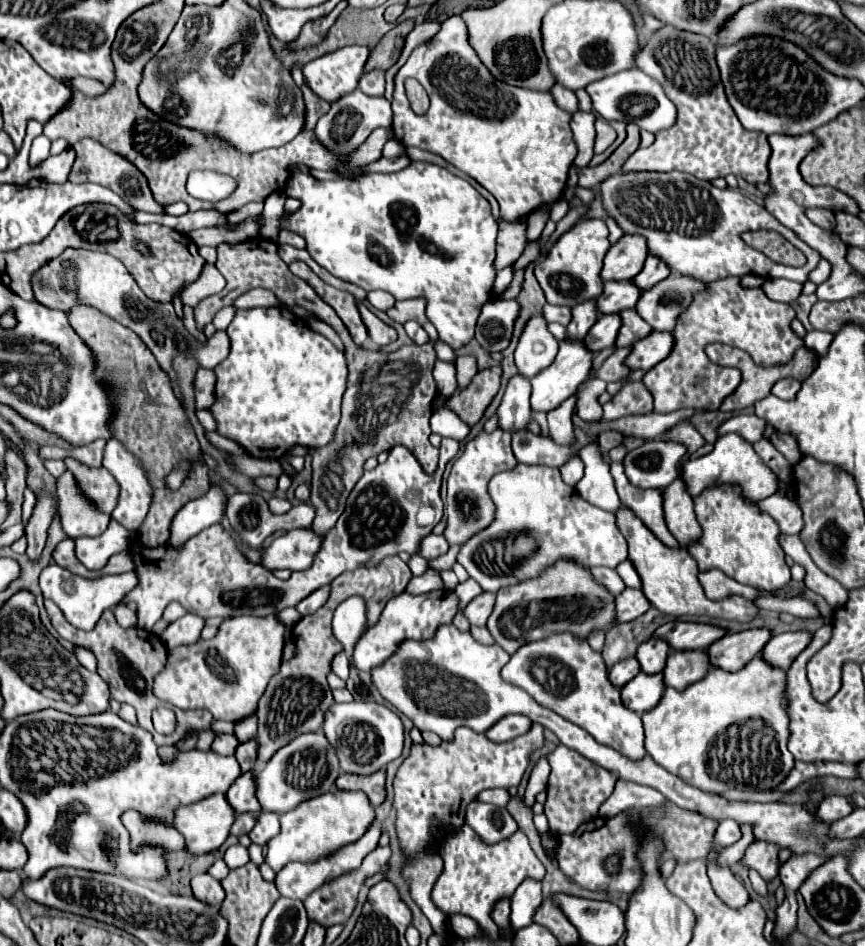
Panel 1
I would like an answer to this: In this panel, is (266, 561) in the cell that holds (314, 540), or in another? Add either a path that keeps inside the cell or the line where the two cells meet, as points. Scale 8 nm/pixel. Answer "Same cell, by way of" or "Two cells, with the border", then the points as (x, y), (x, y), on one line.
Same cell, by way of (309, 545), (296, 537)

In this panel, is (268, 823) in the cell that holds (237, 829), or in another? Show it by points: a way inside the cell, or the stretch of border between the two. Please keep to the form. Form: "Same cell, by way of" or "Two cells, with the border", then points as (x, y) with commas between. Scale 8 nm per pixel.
Two cells, with the border (248, 834), (256, 826), (256, 823), (260, 818), (261, 812)

